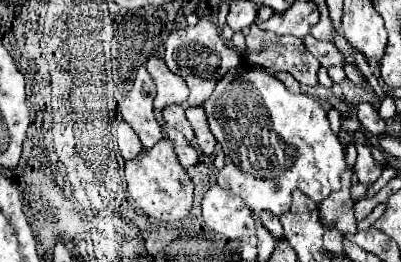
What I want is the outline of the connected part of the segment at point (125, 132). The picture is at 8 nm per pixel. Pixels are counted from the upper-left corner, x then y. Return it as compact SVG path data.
M121 121L117 127L117 145L119 145L119 151L125 159L135 159L143 149L137 133L125 121Z

